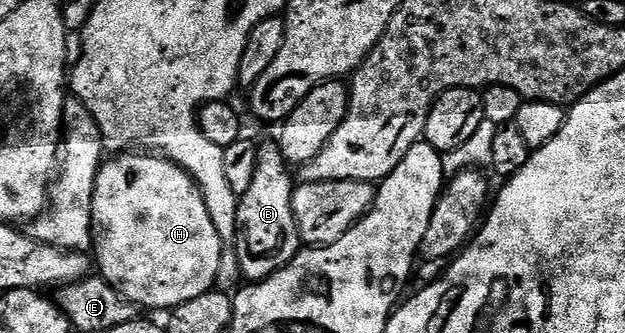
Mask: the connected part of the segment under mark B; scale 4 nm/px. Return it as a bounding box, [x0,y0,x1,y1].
[237,142,303,281]

